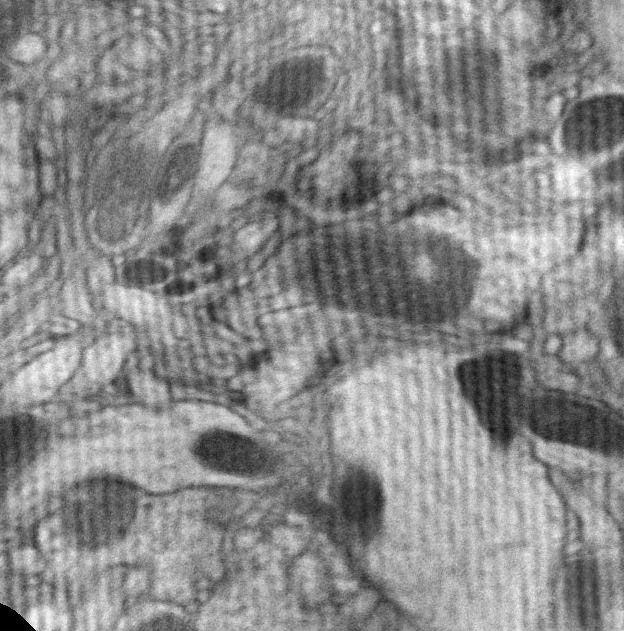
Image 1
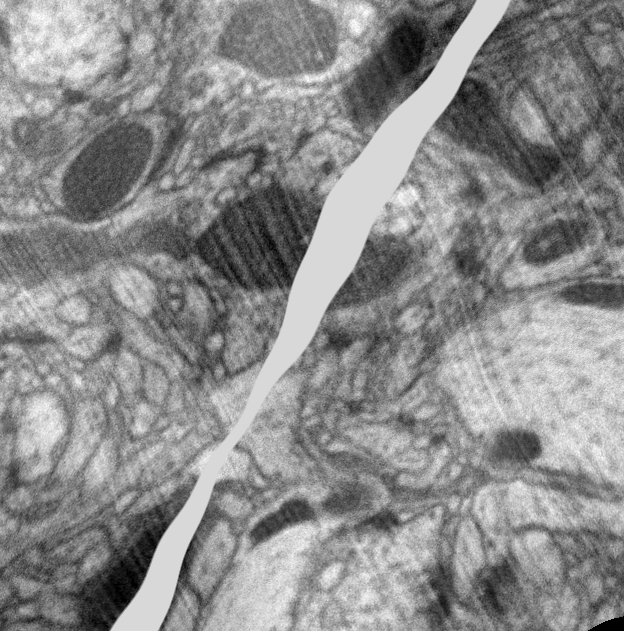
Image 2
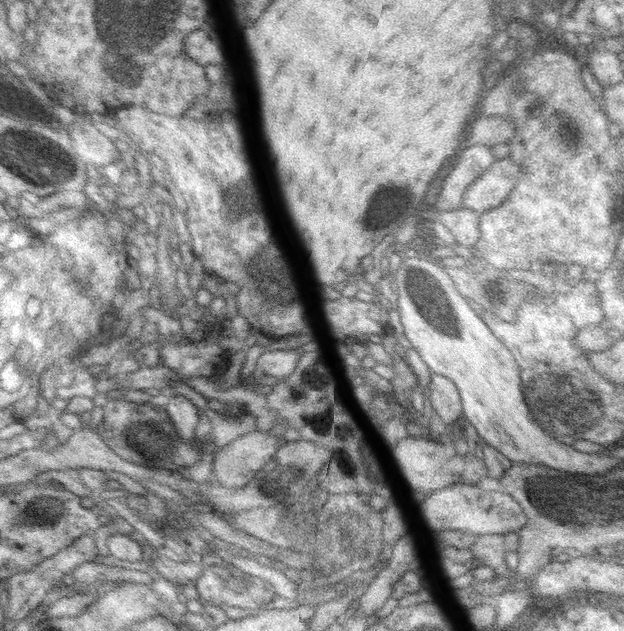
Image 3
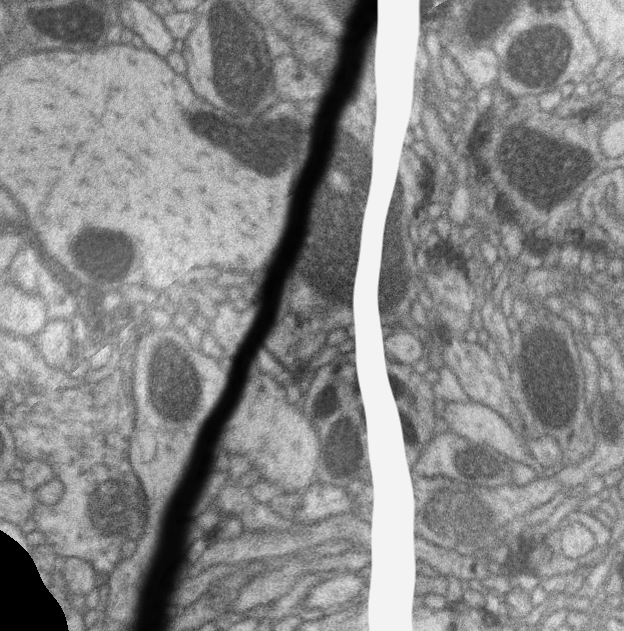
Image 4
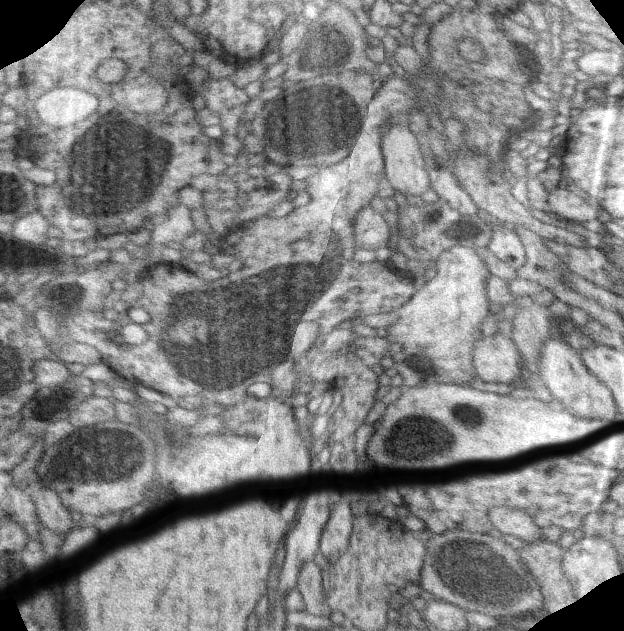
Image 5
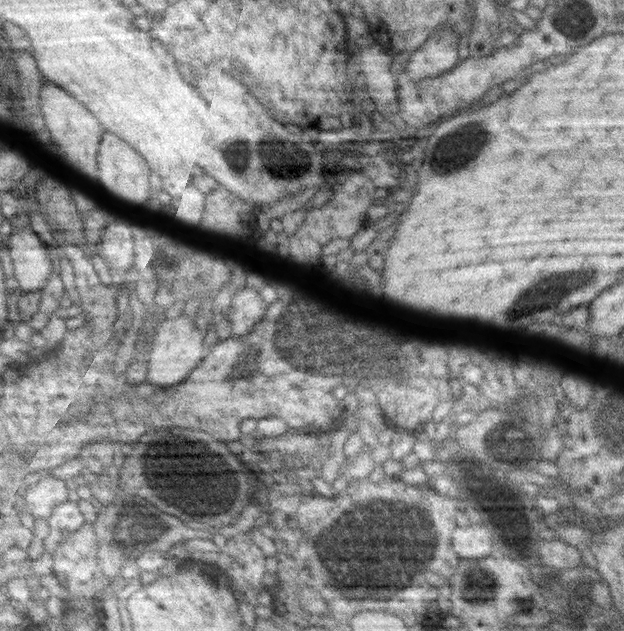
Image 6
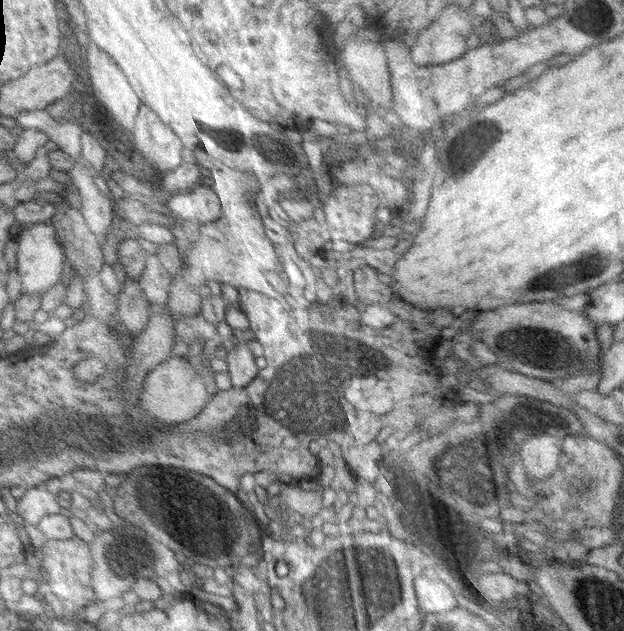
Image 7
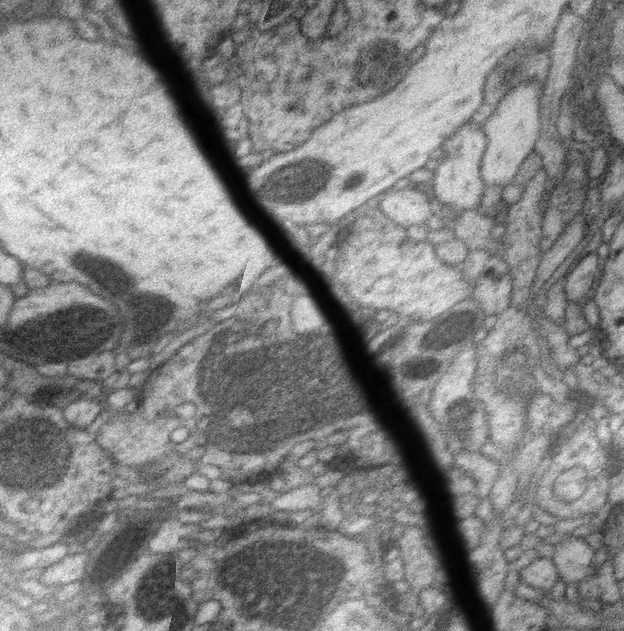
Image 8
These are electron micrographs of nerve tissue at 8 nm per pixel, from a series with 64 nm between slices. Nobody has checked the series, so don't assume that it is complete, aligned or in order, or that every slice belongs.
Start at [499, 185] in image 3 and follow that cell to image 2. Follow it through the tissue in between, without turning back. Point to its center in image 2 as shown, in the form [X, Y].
[538, 555]

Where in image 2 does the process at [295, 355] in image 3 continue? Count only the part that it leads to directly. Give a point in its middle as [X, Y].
[200, 312]

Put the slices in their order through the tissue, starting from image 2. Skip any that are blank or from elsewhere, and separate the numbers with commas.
2, 7, 6, 5, 8, 4, 1, 3

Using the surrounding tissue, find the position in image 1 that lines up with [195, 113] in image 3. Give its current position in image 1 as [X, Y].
[536, 296]

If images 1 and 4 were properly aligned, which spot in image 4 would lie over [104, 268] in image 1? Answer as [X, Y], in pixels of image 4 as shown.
[343, 502]

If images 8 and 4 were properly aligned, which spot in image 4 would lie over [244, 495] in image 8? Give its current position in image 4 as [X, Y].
[440, 159]

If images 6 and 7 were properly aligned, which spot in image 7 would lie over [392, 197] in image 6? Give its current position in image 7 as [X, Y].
[400, 217]

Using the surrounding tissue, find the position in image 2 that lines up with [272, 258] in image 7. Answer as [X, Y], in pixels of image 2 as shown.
[296, 388]

